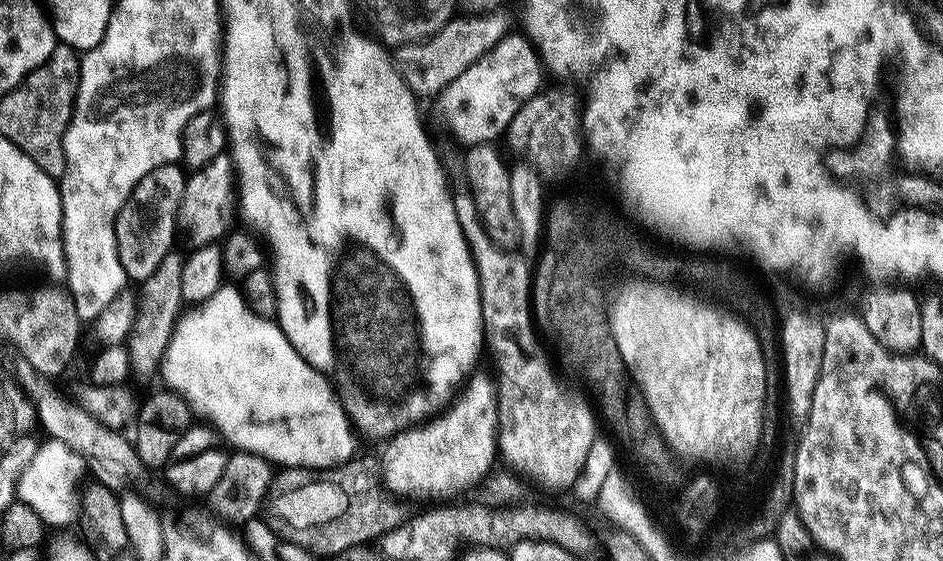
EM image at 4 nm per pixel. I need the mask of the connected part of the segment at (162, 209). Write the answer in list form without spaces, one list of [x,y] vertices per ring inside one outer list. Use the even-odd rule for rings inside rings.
[[[179,163],[163,164],[150,170],[150,174],[134,186],[130,198],[126,198],[122,210],[116,215],[116,249],[129,281],[143,282],[150,278],[162,258],[174,248],[172,239],[180,220],[185,179],[185,169]]]

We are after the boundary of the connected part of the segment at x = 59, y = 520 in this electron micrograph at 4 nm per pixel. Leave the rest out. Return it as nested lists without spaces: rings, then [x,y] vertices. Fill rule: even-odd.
[[[51,438],[45,439],[45,444],[41,443],[37,447],[34,458],[24,468],[20,475],[20,481],[16,484],[16,495],[19,503],[30,506],[34,510],[34,514],[38,514],[38,518],[42,518],[45,525],[56,528],[64,528],[67,524],[72,524],[81,519],[82,516],[82,496],[80,488],[80,479],[86,476],[86,462],[80,455],[70,446],[66,446],[66,442],[58,442]]]

